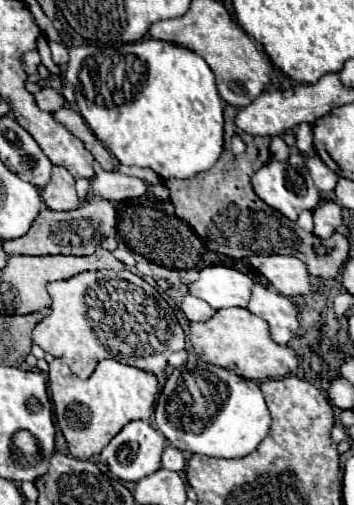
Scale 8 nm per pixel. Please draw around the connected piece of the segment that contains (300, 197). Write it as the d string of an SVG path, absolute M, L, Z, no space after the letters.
M294 151L288 161L276 161L270 159L266 165L262 165L254 175L252 175L252 187L256 191L256 195L270 205L272 209L280 211L282 215L286 215L290 221L296 221L298 215L304 209L314 209L320 201L320 191L314 187L312 177L306 169L306 153Z

